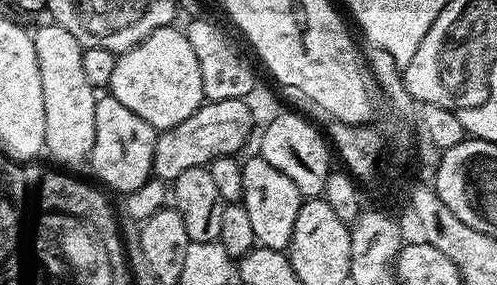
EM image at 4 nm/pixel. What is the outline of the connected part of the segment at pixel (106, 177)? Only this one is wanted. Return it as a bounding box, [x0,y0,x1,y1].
[90,95,158,195]

